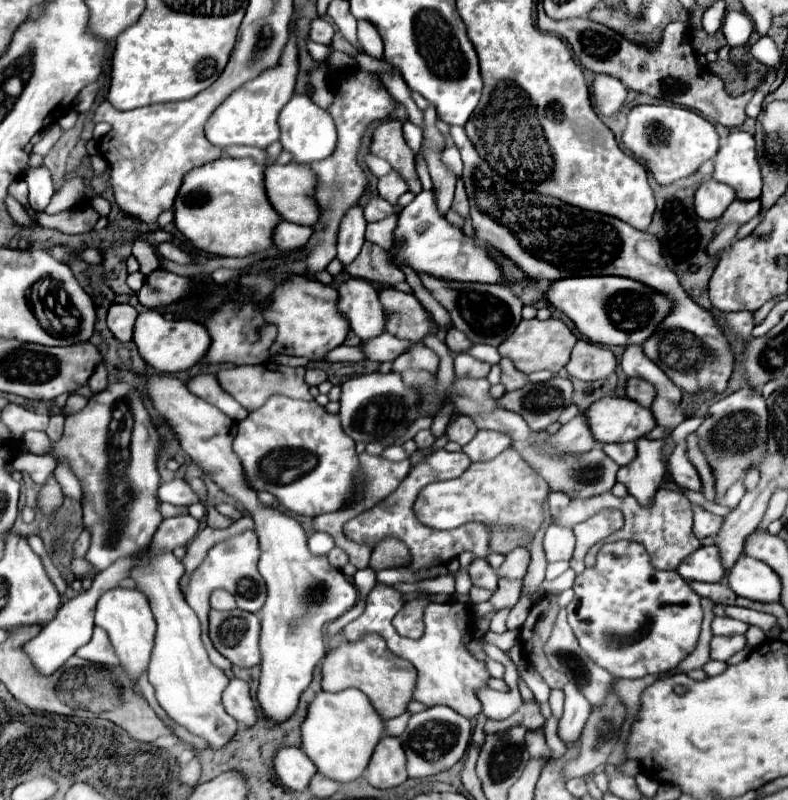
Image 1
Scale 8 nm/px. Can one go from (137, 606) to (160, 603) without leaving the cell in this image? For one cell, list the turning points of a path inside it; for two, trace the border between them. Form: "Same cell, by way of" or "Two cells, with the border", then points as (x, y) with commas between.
Two cells, with the border (135, 589), (143, 593), (148, 599), (149, 607), (157, 626), (154, 649), (147, 673)

